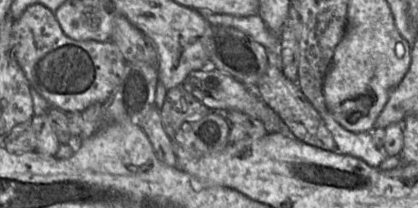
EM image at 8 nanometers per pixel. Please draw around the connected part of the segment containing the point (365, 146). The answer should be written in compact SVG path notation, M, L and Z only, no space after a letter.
M329 111L320 112L326 127L333 136L340 154L350 155L377 168L388 155L379 150L373 141L371 132L354 133L343 128Z

